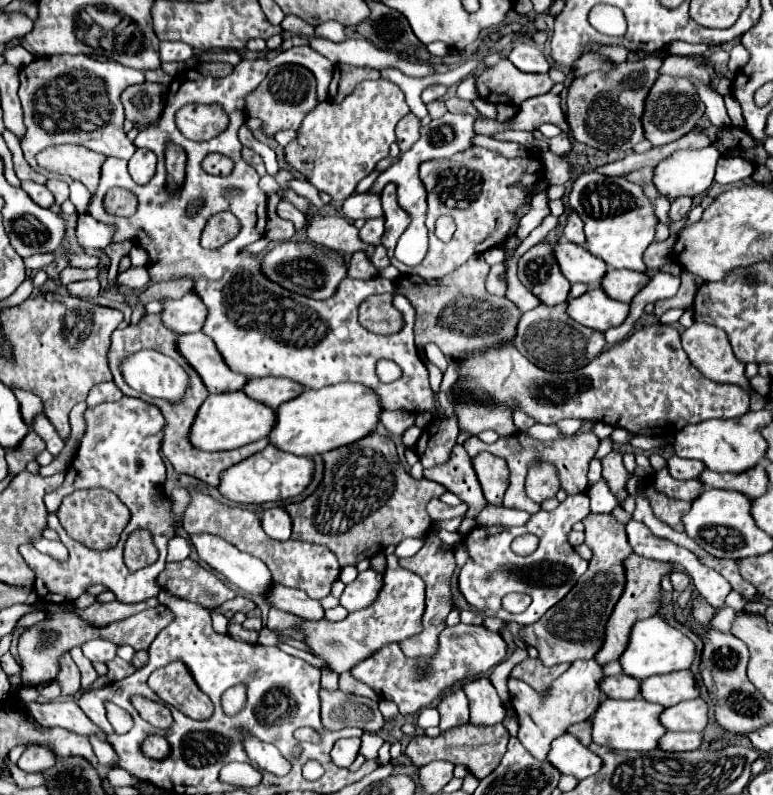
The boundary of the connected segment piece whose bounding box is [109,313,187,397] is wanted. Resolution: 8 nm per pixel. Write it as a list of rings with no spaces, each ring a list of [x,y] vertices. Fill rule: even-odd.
[[[161,313],[145,315],[137,327],[129,325],[125,329],[117,329],[111,337],[111,349],[109,349],[109,365],[111,365],[113,381],[117,383],[117,387],[125,395],[133,395],[133,397],[139,395],[125,383],[125,379],[121,377],[121,371],[119,371],[121,359],[125,359],[125,355],[131,355],[135,351],[149,347],[155,349],[159,345],[157,351],[161,351],[173,359],[177,357],[177,361],[185,367],[187,365],[185,357],[181,357],[181,353],[177,353],[177,337],[179,337],[179,333],[165,329],[165,325],[161,321]]]

